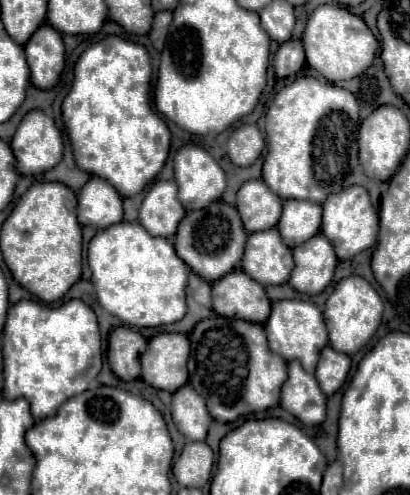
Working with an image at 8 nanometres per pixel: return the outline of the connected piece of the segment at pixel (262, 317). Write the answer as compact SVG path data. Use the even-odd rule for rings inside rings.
M235 269L213 283L213 309L223 317L237 317L243 321L265 323L271 301L253 277Z

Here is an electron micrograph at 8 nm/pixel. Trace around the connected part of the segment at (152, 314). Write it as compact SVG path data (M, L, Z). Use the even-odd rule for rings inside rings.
M121 221L97 231L89 243L87 261L97 299L105 311L131 327L159 327L183 319L189 267L177 257L165 237L153 237L141 223Z

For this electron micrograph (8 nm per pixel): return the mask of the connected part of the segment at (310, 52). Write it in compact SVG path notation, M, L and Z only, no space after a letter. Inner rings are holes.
M319 5L305 27L303 45L307 53L307 65L319 71L327 81L347 81L361 75L367 67L371 67L375 59L375 51L379 47L375 35L369 31L365 21L345 7L337 5Z

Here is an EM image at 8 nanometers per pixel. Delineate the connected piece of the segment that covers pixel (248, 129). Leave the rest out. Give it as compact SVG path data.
M257 125L239 127L227 141L227 155L239 167L249 167L257 161L265 147L263 135Z

